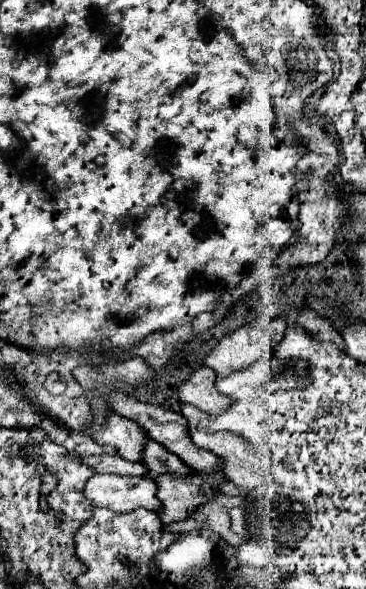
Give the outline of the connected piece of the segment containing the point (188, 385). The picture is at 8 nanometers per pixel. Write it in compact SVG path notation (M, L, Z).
M198 367L190 377L178 385L178 401L196 405L204 413L218 415L228 407L228 397L220 395L214 387L216 373L210 367Z

